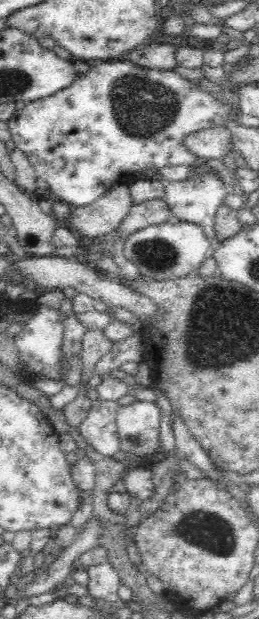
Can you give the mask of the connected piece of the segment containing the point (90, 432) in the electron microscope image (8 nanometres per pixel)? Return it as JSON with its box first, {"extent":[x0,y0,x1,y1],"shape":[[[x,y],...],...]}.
{"extent":[77,398,120,457],"shape":[[[98,398],[92,401],[87,417],[77,426],[87,443],[105,457],[118,453],[116,415],[120,405],[116,401]]]}

